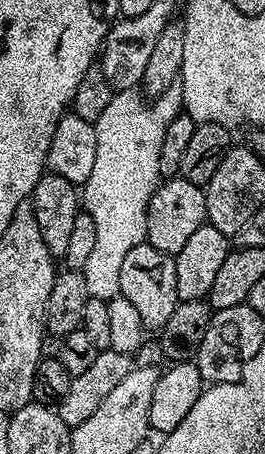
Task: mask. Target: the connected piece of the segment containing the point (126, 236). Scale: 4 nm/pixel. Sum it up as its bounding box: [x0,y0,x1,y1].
[80,85,181,303]

